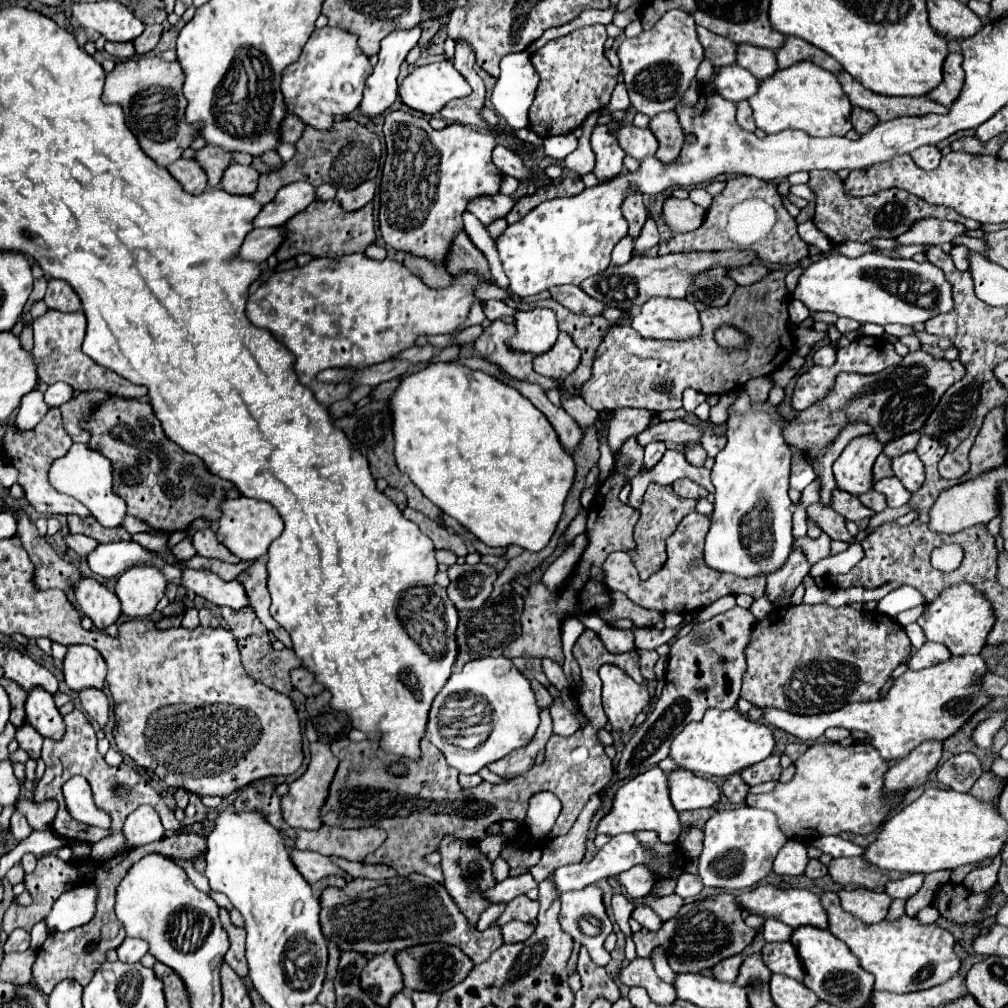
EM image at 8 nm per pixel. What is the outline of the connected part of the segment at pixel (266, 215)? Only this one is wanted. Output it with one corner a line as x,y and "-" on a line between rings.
290,183
278,191
278,197
264,205
260,217
256,219
258,227
282,227
294,215
302,213
312,201
316,201
316,189
308,183

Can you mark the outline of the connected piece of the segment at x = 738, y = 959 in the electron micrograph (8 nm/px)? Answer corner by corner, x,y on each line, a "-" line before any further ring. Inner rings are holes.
736,955
736,957
730,957
728,961
720,961
720,965
716,965
716,969
712,969
714,977
720,979
720,981
728,981
728,983
734,983
736,977
738,977
738,969
742,965
742,955

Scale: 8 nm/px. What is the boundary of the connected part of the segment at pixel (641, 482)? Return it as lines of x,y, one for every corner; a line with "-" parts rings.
666,451
664,457
660,459
660,463
654,469
650,469
646,473
638,473
630,481
630,485
632,485
632,491
644,493
650,483
670,485
670,483
674,483
676,479
682,479
682,477
688,477
688,479
696,481
698,485
702,485
704,489
708,489
710,493
714,493
714,485
710,481
710,471
706,467
688,465
682,451

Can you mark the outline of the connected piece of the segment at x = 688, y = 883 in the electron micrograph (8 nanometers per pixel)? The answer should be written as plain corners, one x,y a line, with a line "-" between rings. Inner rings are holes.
684,873
684,875
676,881
676,889
674,889
674,893
680,895
682,899
686,899
686,897
694,897
694,895
698,895
700,891
702,891
702,883
700,883
700,879
694,877
694,875
690,875
690,873

